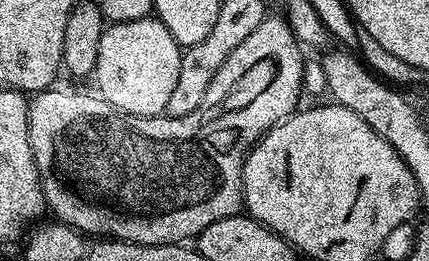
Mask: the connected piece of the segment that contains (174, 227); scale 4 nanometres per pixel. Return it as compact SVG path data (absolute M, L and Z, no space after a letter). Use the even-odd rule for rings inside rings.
M265 16L264 21L258 23L258 27L254 27L254 31L244 42L239 47L234 47L234 51L230 51L230 55L226 57L226 63L222 63L222 67L218 67L218 75L214 75L210 88L206 91L206 96L202 98L202 103L198 103L195 111L190 111L190 115L171 118L168 124L172 125L156 125L160 123L137 124L140 125L136 129L138 136L145 137L148 141L157 141L160 145L132 145L133 118L127 115L112 115L116 117L112 117L108 121L110 106L99 95L91 97L88 93L79 93L76 89L60 89L61 87L53 87L44 90L43 93L35 94L28 103L28 134L30 135L30 147L34 155L34 163L40 172L40 186L44 192L45 206L50 210L50 213L56 216L53 218L57 222L70 225L85 235L103 235L108 239L115 238L118 241L129 241L135 245L188 243L199 237L203 229L210 227L210 223L218 223L218 219L237 216L244 204L244 184L240 174L244 171L244 158L248 156L249 149L261 137L265 137L275 125L279 125L280 122L285 121L287 117L291 117L293 113L297 112L299 105L296 104L299 103L300 97L302 98L304 66L306 64L305 58L300 58L300 52L302 52L301 46L283 16Z

